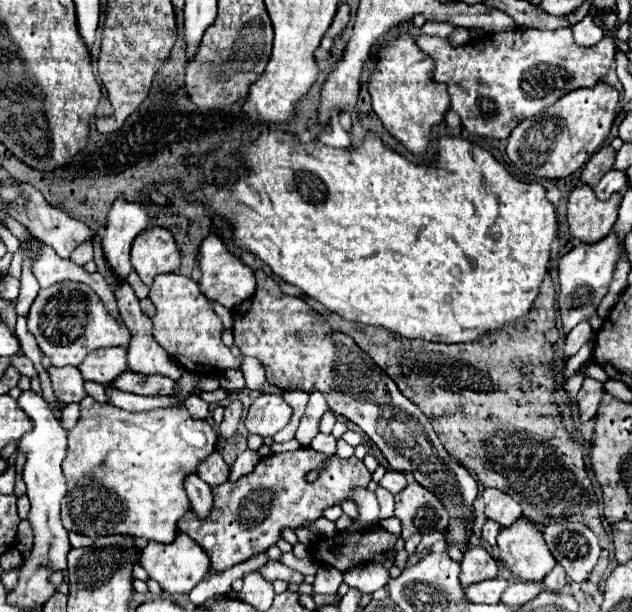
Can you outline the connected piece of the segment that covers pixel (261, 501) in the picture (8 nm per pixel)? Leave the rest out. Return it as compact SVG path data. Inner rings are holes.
M300 448L296 452L282 452L262 458L250 474L244 474L236 482L224 482L214 492L214 510L208 520L198 522L194 512L188 512L180 520L180 532L190 534L204 552L210 556L212 570L222 572L238 562L266 552L282 538L282 530L298 530L318 520L326 508L342 504L352 498L356 486L368 488L372 474L364 468L364 462L356 456L348 460L340 456L326 456L312 448ZM316 470L318 478L306 482L306 474Z

